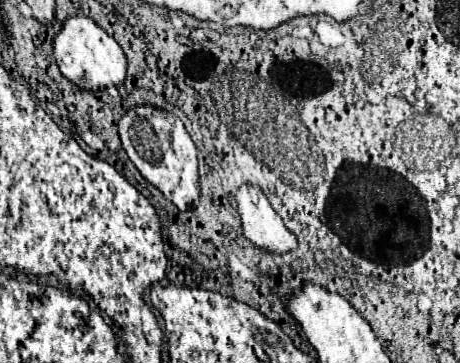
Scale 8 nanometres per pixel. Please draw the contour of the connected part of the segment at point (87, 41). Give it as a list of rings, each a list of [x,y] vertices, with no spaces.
[[[71,16],[63,22],[63,30],[53,40],[53,54],[61,74],[81,90],[99,92],[125,82],[127,58],[121,46],[87,16]]]

